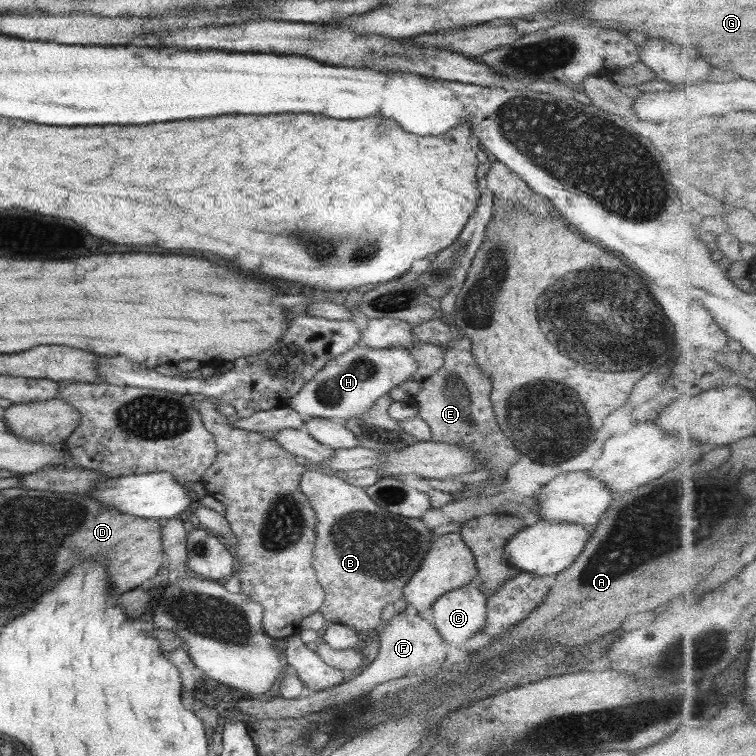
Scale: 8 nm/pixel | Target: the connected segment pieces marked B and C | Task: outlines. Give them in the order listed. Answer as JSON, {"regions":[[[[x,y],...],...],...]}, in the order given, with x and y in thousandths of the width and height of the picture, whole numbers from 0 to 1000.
{"regions":[[[[402,623],[396,649],[406,657],[419,689],[411,746],[429,783],[429,795],[421,804],[427,820],[464,828],[472,836],[497,832],[504,804],[530,791],[538,767],[567,729],[570,701],[556,687],[534,684],[499,669],[481,647],[464,643],[442,628]]],[[[624,772],[583,786],[569,804],[575,833],[606,860],[615,861],[618,847],[639,833],[643,791]]]]}

